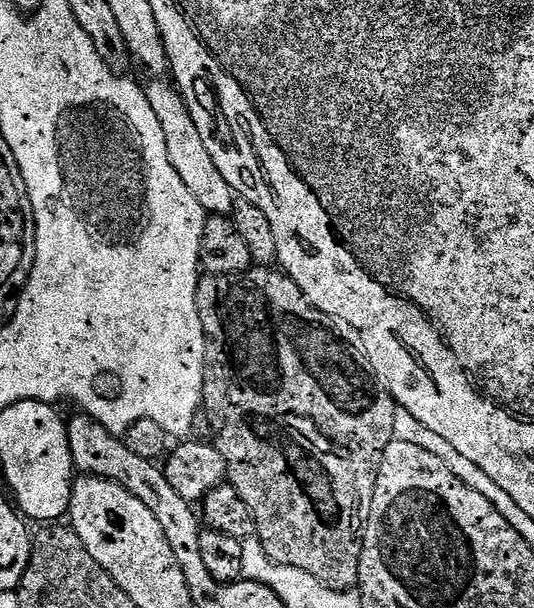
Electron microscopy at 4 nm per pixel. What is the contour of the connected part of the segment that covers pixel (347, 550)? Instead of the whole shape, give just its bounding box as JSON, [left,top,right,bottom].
[197,268,398,590]

